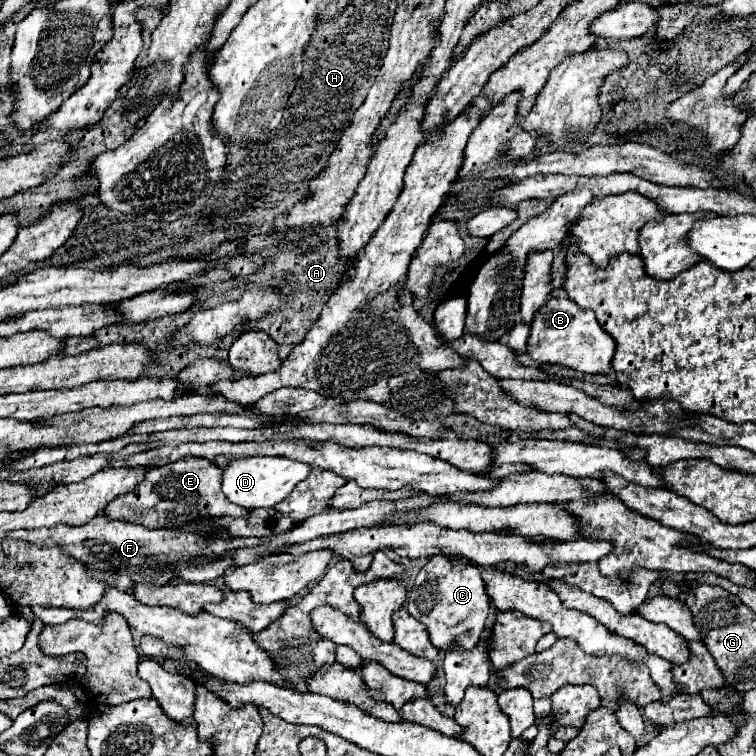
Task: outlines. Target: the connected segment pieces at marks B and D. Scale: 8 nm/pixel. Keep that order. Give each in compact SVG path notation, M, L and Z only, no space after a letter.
M568 296L548 300L534 316L532 334L528 338L528 356L538 364L558 364L574 368L582 374L602 374L614 378L612 356L616 352L616 342L600 328L592 310L580 308Z
M242 456L234 458L224 470L222 490L238 506L244 508L272 508L282 502L298 482L312 472L310 464L302 464L284 456Z

